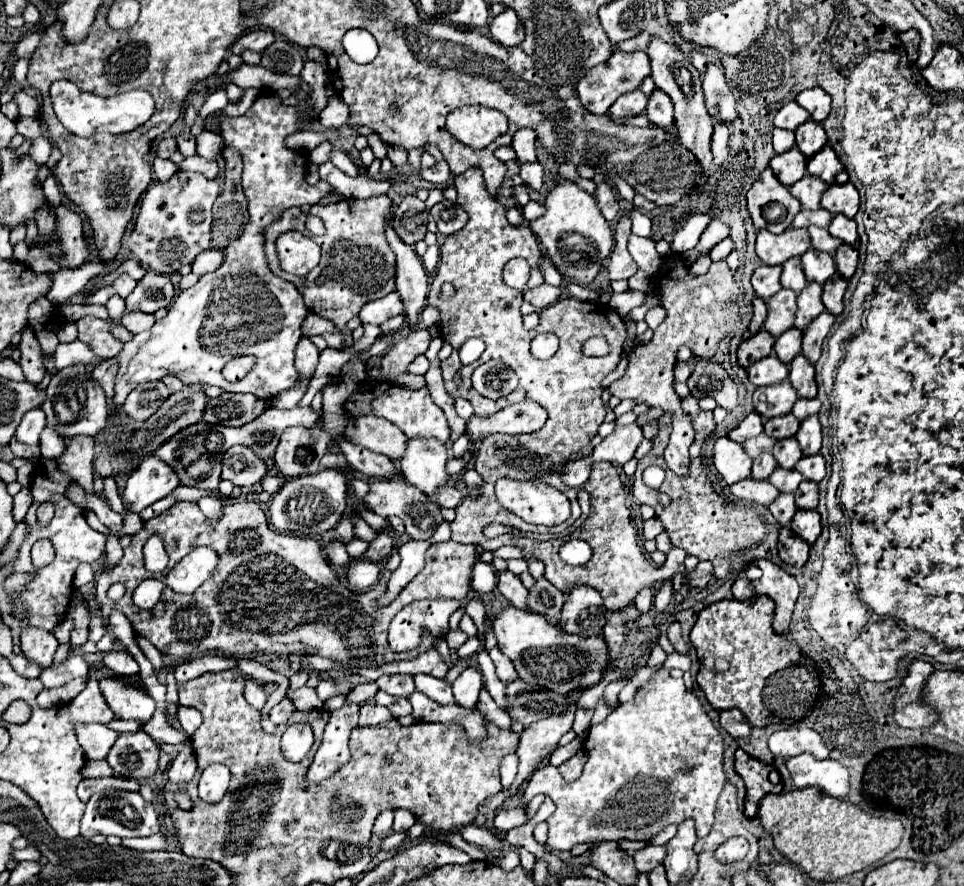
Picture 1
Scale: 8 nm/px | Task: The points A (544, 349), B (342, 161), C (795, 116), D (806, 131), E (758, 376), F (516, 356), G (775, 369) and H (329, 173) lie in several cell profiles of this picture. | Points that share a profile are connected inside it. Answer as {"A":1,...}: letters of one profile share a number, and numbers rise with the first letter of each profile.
{"A":1,"B":2,"C":3,"D":4,"E":5,"F":6,"G":5,"H":7}

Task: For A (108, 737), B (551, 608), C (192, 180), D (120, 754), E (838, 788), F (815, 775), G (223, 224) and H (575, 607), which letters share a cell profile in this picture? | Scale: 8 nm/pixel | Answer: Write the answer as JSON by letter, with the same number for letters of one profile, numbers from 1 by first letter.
{"A":1,"B":2,"C":3,"D":4,"E":5,"F":5,"G":6,"H":7}

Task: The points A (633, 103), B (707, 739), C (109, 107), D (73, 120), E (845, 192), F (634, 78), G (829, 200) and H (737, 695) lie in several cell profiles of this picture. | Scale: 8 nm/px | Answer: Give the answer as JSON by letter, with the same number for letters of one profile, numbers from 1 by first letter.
{"A":1,"B":2,"C":3,"D":3,"E":4,"F":5,"G":4,"H":6}

